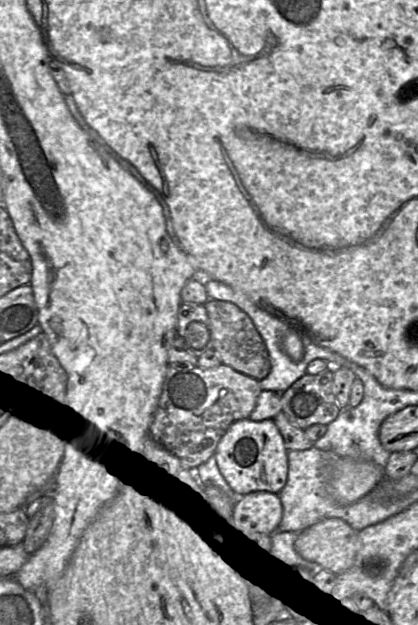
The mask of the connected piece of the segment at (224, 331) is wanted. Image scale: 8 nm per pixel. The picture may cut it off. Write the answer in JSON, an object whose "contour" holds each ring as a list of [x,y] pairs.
{"contour":[[[209,299],[204,306],[209,319],[211,346],[221,364],[257,381],[264,379],[271,369],[270,359],[264,341],[250,317],[227,301]]]}

